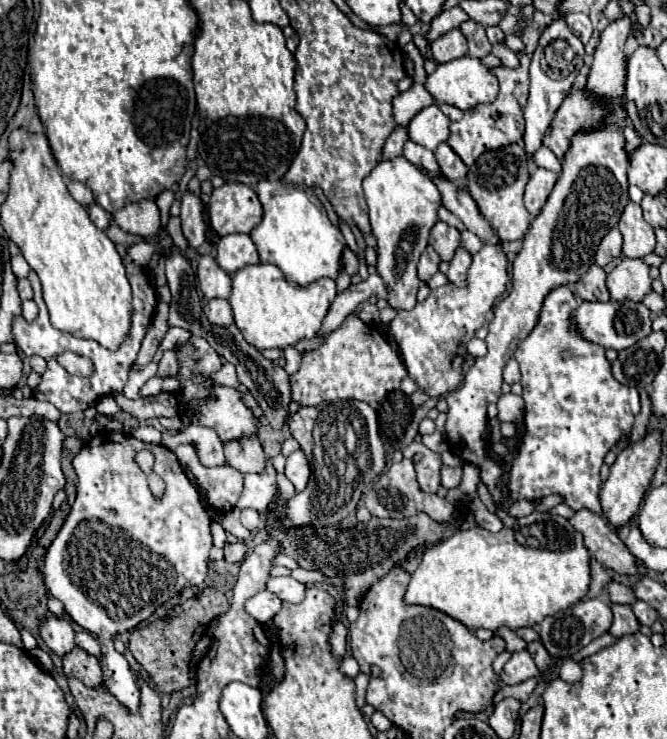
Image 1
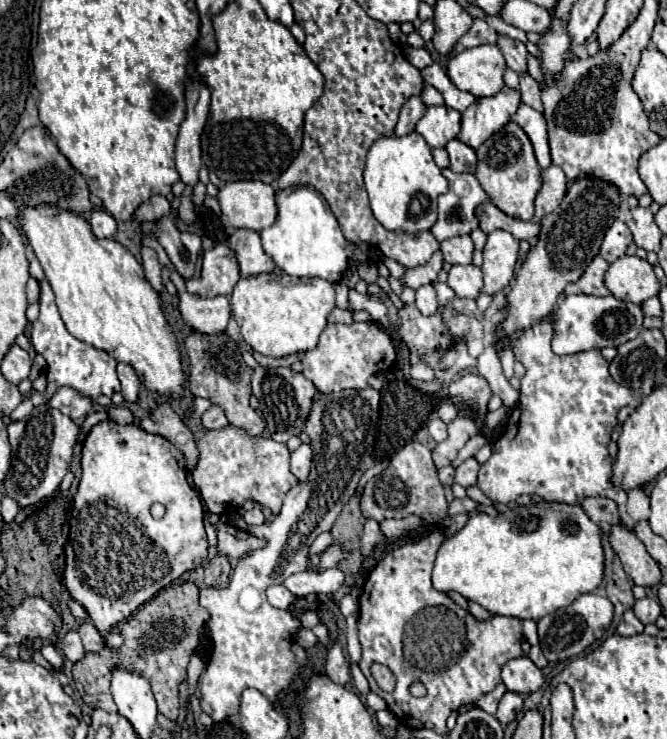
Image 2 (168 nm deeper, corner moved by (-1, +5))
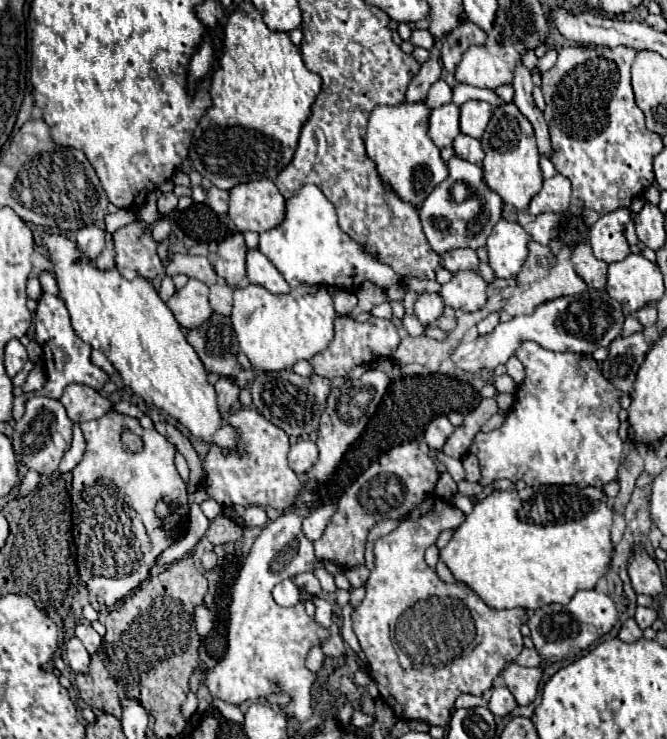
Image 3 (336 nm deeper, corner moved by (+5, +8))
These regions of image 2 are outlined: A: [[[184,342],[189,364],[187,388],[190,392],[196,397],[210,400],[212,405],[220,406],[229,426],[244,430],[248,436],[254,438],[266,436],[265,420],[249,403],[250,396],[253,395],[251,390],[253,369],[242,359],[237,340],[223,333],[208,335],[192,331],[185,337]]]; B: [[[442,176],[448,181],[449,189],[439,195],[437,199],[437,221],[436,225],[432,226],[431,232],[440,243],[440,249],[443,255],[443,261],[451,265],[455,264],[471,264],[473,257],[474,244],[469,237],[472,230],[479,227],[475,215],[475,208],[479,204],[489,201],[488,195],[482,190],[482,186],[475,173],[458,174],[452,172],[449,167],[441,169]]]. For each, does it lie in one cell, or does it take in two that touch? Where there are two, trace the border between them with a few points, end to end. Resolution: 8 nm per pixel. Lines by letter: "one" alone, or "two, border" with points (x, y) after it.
A: one
B: two, border (468, 235), (453, 235), (440, 243)

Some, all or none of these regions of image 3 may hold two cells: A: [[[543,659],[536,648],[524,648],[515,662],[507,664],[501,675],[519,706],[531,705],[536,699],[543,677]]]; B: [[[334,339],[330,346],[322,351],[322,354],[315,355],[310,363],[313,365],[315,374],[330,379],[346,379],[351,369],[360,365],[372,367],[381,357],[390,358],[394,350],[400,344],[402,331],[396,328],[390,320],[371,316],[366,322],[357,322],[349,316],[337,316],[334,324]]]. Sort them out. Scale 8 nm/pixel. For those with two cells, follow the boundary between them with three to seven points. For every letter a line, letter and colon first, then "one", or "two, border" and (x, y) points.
A: two, border (515, 663), (522, 666), (541, 667)
B: one

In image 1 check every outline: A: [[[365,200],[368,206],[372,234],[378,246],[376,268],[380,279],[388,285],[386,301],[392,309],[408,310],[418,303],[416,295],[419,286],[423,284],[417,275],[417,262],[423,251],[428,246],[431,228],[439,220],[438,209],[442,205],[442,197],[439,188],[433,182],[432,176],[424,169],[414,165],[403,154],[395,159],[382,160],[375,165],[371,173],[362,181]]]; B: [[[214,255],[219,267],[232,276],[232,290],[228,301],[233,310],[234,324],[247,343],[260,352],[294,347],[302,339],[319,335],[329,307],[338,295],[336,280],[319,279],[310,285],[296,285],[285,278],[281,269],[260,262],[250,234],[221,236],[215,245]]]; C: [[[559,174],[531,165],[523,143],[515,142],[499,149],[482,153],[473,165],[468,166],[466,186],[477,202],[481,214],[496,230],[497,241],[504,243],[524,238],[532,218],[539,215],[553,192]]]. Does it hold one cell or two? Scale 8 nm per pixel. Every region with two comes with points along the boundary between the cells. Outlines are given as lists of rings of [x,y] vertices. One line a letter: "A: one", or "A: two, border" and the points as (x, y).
A: one
B: two, border (259, 262), (243, 266), (232, 276)
C: two, border (531, 168), (524, 186), (523, 203), (532, 217)

